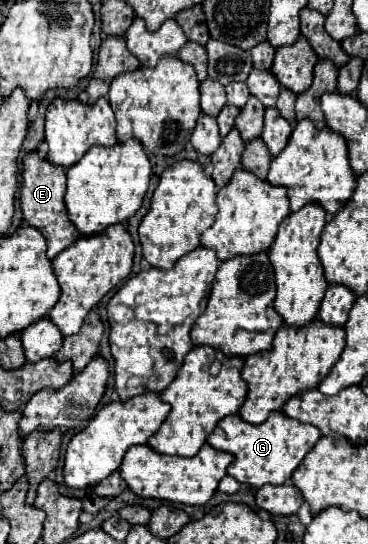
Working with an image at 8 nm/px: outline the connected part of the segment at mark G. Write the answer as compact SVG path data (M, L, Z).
M274 412L268 416L264 424L250 424L242 420L238 414L230 414L222 418L214 432L208 436L208 444L234 454L234 462L228 466L228 474L234 476L238 482L260 488L264 484L284 484L304 456L312 450L318 442L320 432L312 424L302 424L294 418L288 418L284 412Z

